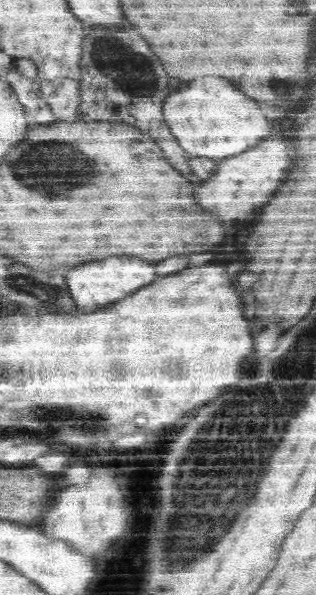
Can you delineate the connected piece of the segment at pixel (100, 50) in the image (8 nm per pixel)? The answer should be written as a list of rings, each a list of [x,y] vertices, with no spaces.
[[[96,28],[94,32],[84,35],[83,45],[81,67],[85,74],[79,81],[84,93],[79,117],[91,121],[126,123],[139,128],[152,135],[162,146],[176,170],[180,170],[184,176],[194,176],[190,166],[192,156],[172,136],[163,112],[170,76],[146,38],[134,32]]]

